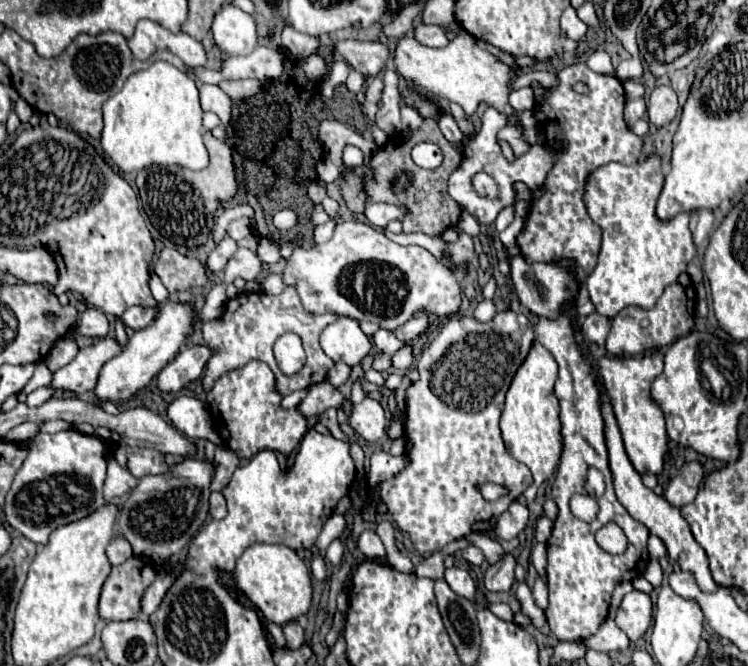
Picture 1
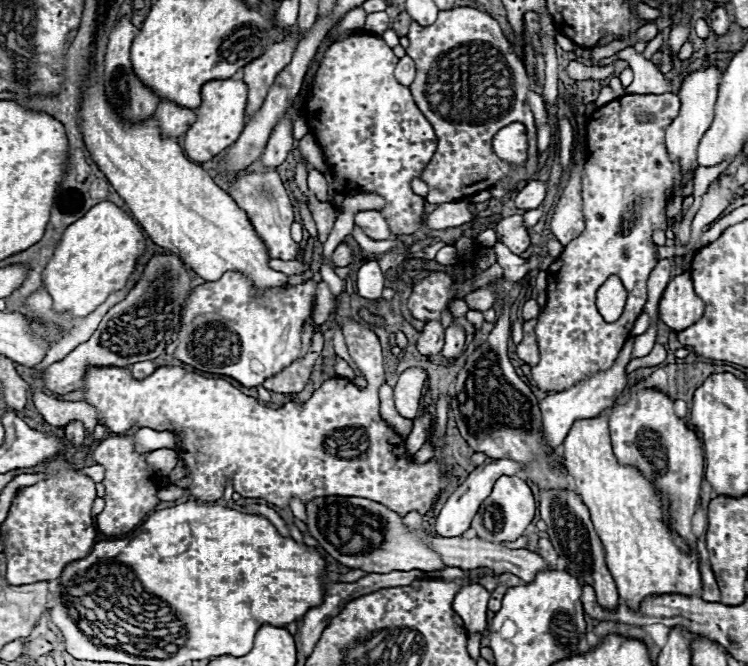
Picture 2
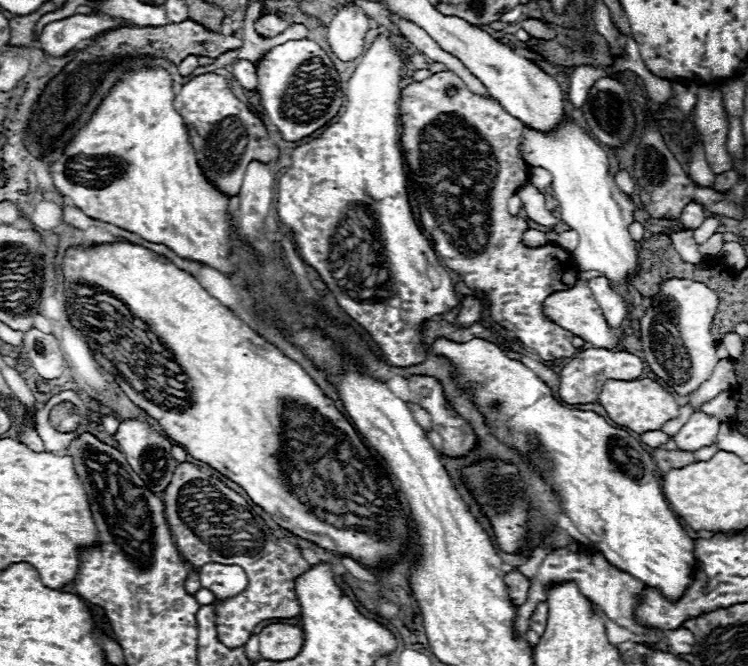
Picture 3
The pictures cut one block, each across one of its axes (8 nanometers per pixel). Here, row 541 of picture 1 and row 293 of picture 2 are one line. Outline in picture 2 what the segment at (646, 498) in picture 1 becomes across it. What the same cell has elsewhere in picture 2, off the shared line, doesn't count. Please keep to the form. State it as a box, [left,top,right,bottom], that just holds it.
[658,272,704,332]

